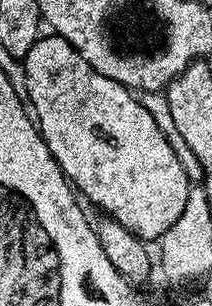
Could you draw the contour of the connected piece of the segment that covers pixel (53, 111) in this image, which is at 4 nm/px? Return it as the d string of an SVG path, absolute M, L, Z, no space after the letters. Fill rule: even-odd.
M41 35L22 63L22 84L28 87L26 100L30 108L32 103L31 111L40 137L56 159L56 165L64 171L68 183L85 201L88 199L97 204L103 215L112 216L141 240L152 242L152 239L155 241L162 237L185 209L190 185L186 170L182 170L182 162L178 162L178 154L174 154L170 142L166 142L162 130L158 130L158 122L150 118L150 110L138 103L135 95L124 85L106 78L106 74L98 74L98 70L82 58L80 51L61 36Z

